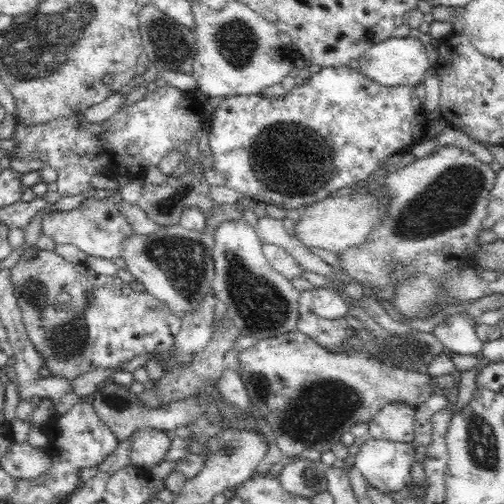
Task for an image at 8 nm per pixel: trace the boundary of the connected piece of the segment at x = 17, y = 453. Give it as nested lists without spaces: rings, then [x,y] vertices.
[[[14,442],[12,452],[1,463],[1,468],[18,481],[35,480],[52,469],[51,463],[45,447],[36,448],[28,442]]]

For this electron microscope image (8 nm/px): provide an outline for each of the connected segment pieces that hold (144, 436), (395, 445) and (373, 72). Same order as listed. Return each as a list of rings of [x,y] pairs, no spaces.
[[[140,428],[132,434],[132,448],[130,458],[133,465],[147,470],[148,473],[166,461],[166,454],[170,450],[172,439],[166,431],[152,428]]]
[[[369,437],[355,459],[355,468],[372,489],[387,495],[407,491],[415,462],[415,448],[411,443]]]
[[[390,37],[378,44],[372,44],[358,59],[359,69],[368,78],[386,87],[418,85],[424,81],[431,67],[425,45],[414,37]]]

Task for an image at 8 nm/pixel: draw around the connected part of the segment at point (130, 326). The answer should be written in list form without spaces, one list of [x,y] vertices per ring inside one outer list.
[[[35,245],[26,248],[17,264],[11,268],[11,281],[30,343],[36,348],[49,376],[59,377],[63,381],[75,380],[97,369],[116,371],[136,356],[168,351],[181,329],[179,317],[151,294],[135,292],[119,276],[98,275],[86,264],[72,265],[54,250],[42,251]]]

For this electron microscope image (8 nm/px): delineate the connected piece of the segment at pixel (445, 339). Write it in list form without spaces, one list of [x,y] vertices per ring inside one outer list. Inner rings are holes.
[[[459,314],[451,315],[436,326],[433,334],[444,347],[459,356],[479,355],[483,343],[476,336],[473,319]]]

